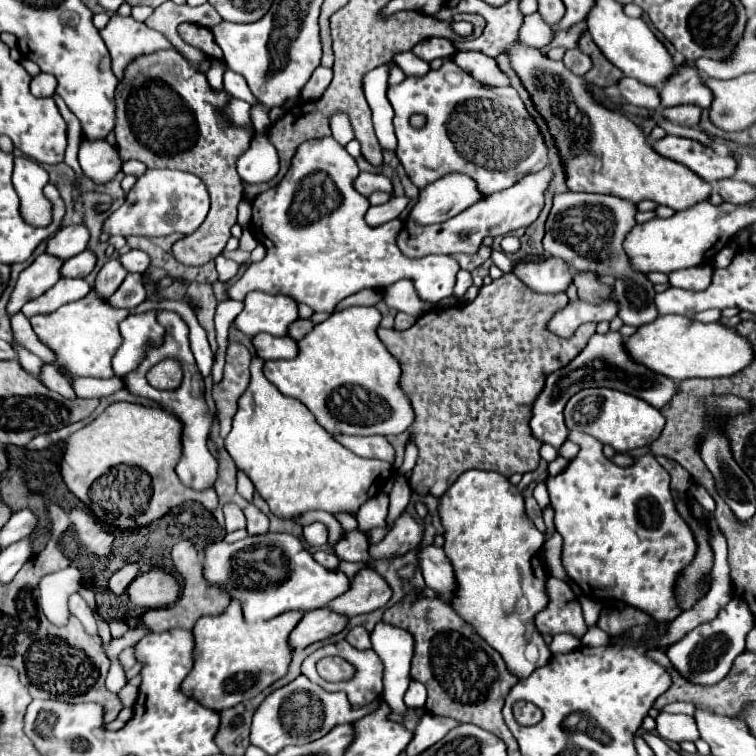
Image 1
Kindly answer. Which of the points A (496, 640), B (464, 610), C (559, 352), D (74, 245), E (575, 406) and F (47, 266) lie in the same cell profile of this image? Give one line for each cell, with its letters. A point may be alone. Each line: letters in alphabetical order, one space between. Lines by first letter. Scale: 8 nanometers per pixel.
A B
C
D
E
F

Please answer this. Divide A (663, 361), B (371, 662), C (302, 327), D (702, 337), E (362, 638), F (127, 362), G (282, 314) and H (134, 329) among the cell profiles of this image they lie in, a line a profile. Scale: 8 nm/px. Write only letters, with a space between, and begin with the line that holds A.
A D
B
C
E
F H
G

